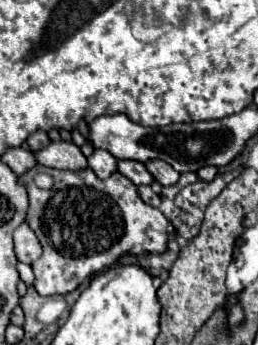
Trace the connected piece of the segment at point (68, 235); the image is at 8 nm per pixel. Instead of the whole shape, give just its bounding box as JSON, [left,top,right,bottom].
[19,165,171,295]

